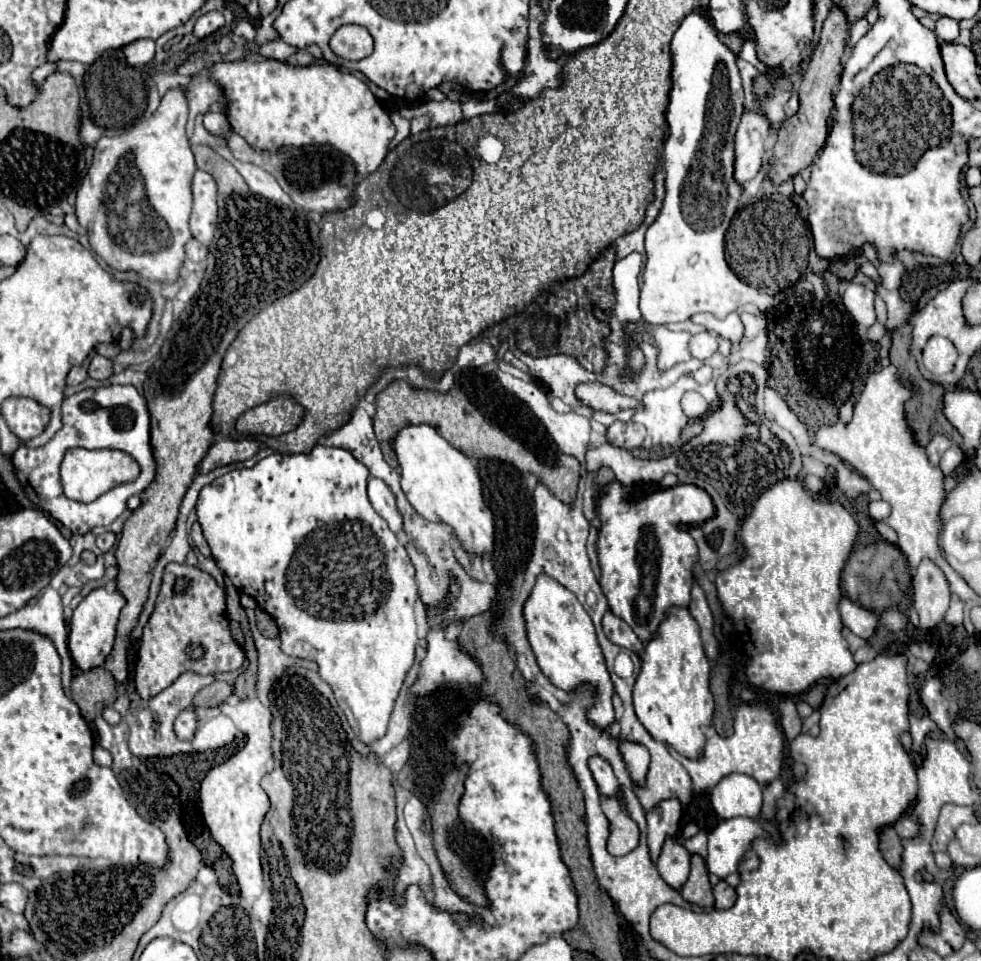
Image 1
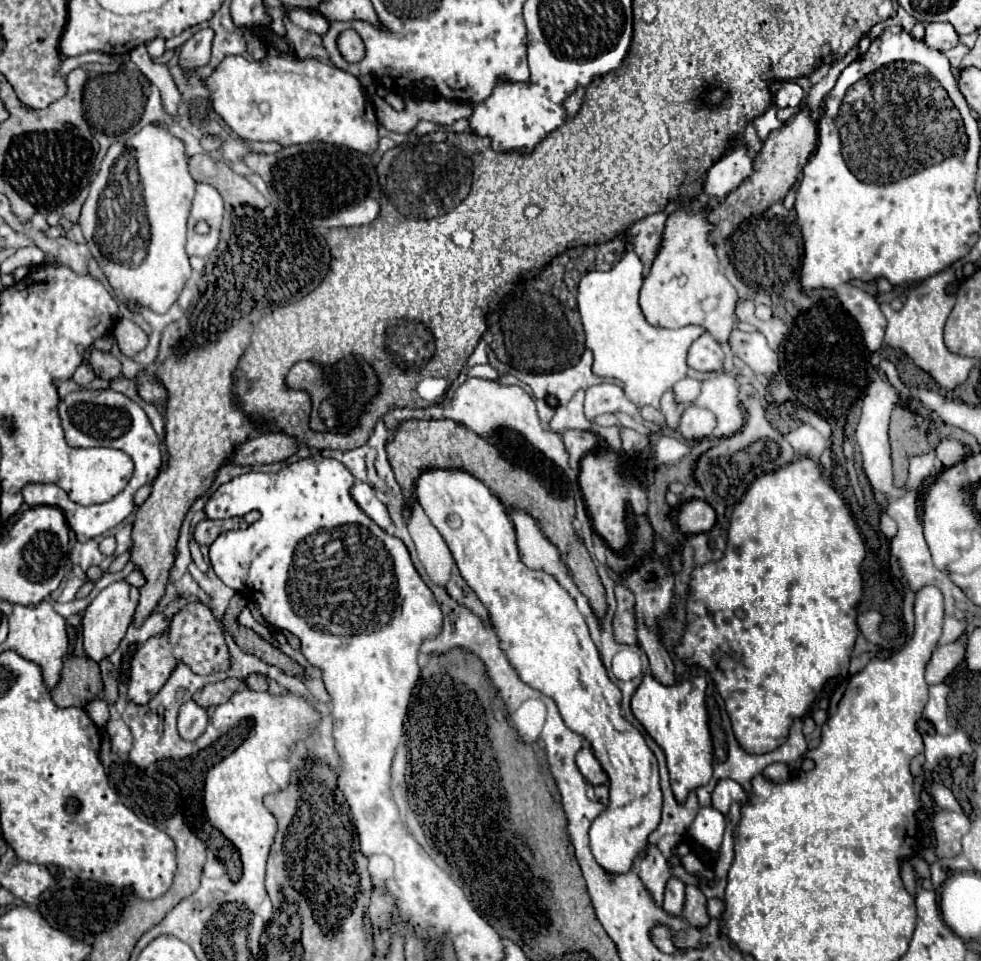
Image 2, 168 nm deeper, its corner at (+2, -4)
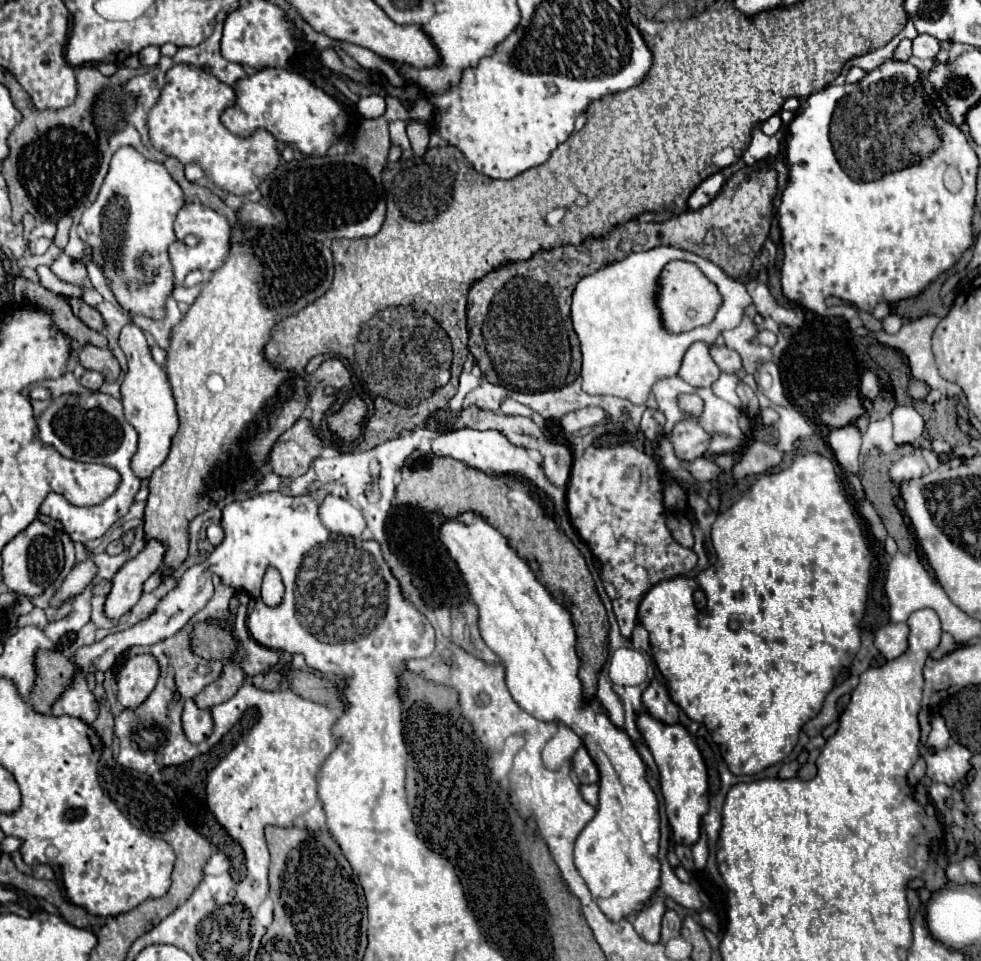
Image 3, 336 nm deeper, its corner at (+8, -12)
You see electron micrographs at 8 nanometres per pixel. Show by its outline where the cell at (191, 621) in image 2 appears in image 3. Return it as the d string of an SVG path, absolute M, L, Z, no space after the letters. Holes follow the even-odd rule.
M150 654L132 656L118 672L118 702L124 708L136 710L154 690L160 676L160 664Z

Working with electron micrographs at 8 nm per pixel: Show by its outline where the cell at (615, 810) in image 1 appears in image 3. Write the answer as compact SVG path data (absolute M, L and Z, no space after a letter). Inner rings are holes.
M596 784L580 786L580 794L582 794L582 798L584 798L588 804L592 804L594 808L598 806L598 786L596 786Z

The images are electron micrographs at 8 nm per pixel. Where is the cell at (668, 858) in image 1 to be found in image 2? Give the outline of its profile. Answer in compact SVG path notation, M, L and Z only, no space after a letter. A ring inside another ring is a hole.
M670 878L666 884L666 894L664 894L664 910L672 916L680 916L684 908L684 884L676 878Z

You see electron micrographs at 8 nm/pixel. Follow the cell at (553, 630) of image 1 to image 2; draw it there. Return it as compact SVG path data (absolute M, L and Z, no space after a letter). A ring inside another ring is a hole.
M426 470L416 480L416 496L432 526L444 536L456 566L466 584L476 592L480 602L490 614L490 622L500 640L500 648L510 660L518 678L530 688L552 698L564 724L584 736L598 762L610 780L610 802L602 814L598 814L590 826L590 850L594 860L608 874L626 874L644 856L648 848L648 836L658 828L662 814L662 790L658 778L658 762L652 750L646 746L644 736L622 716L618 686L608 678L600 654L590 638L584 616L568 592L544 570L530 570L518 552L514 526L502 506L502 502L474 476L462 470Z

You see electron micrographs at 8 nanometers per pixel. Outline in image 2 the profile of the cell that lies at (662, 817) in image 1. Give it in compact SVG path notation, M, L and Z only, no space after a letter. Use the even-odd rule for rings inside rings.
M648 846L646 856L638 864L638 876L640 876L642 884L646 884L646 890L650 892L652 900L658 906L662 906L664 888L670 878L670 866L656 846Z

